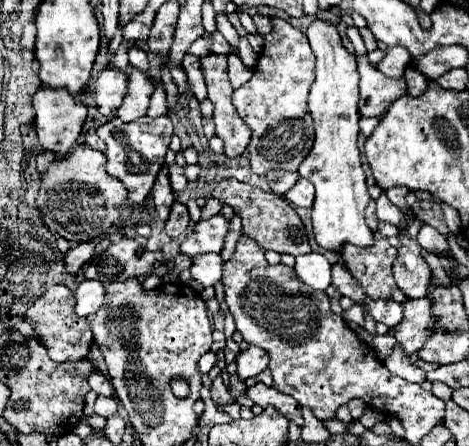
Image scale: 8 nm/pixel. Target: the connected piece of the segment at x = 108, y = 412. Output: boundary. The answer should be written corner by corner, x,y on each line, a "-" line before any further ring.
98,397
96,399
96,405
94,405
94,411
96,415
102,415
102,417
114,417
118,415
118,401
116,399
106,399
106,397

